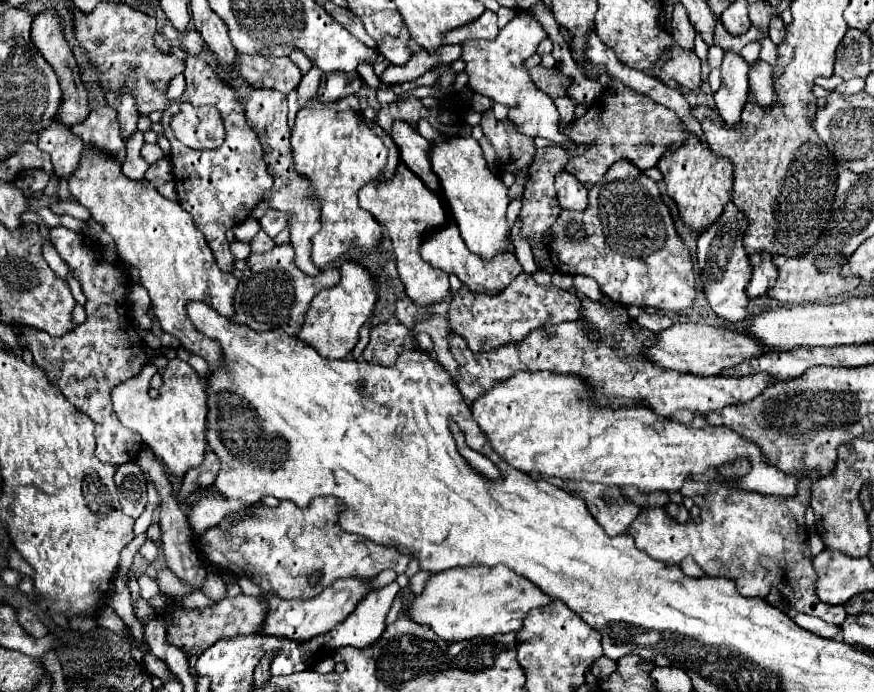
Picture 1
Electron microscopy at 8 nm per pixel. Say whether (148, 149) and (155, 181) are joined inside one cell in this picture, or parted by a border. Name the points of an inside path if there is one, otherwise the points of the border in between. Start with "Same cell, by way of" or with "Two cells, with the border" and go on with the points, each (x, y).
Two cells, with the border (150, 165), (156, 164), (159, 160), (165, 159), (167, 157)

